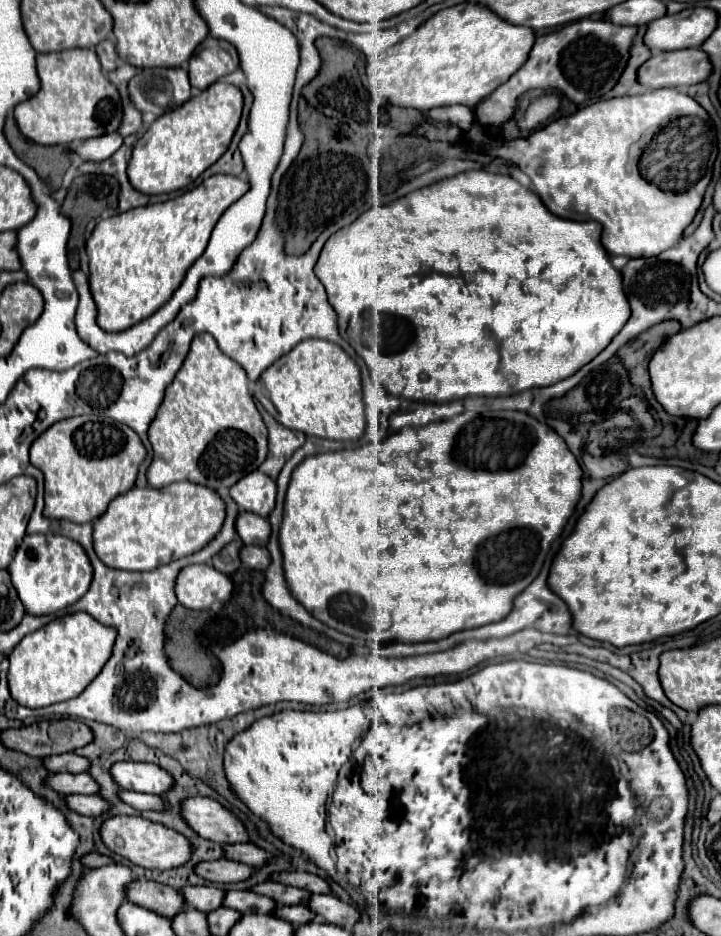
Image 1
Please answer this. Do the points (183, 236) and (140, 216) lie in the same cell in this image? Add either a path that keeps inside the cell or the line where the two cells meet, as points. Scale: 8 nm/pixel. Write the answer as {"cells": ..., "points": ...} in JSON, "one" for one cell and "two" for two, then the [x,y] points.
{"cells":"one","points":[[172,245],[170,225]]}

